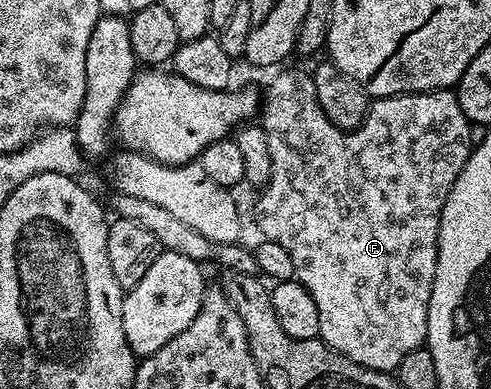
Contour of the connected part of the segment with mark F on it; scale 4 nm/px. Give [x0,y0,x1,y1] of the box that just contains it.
[257,70,475,372]

